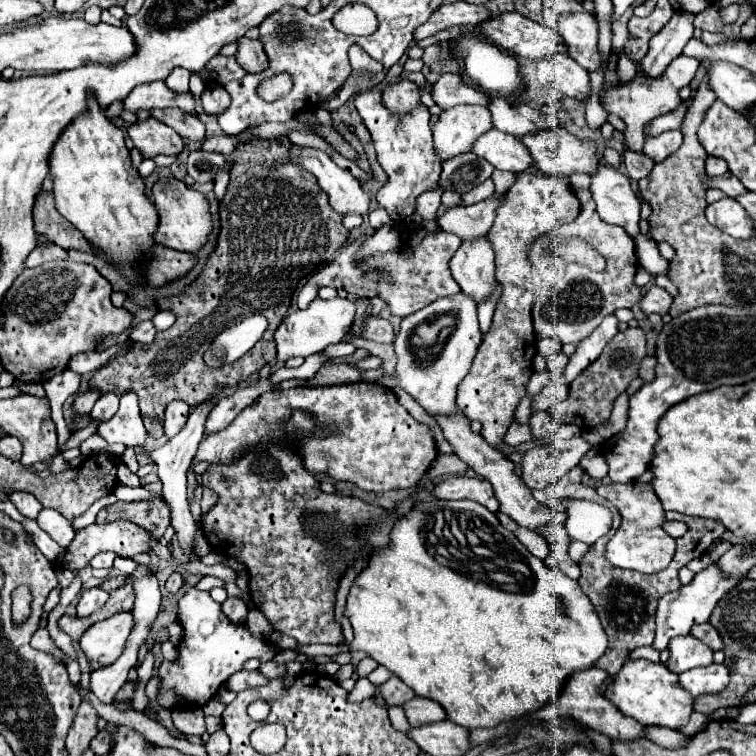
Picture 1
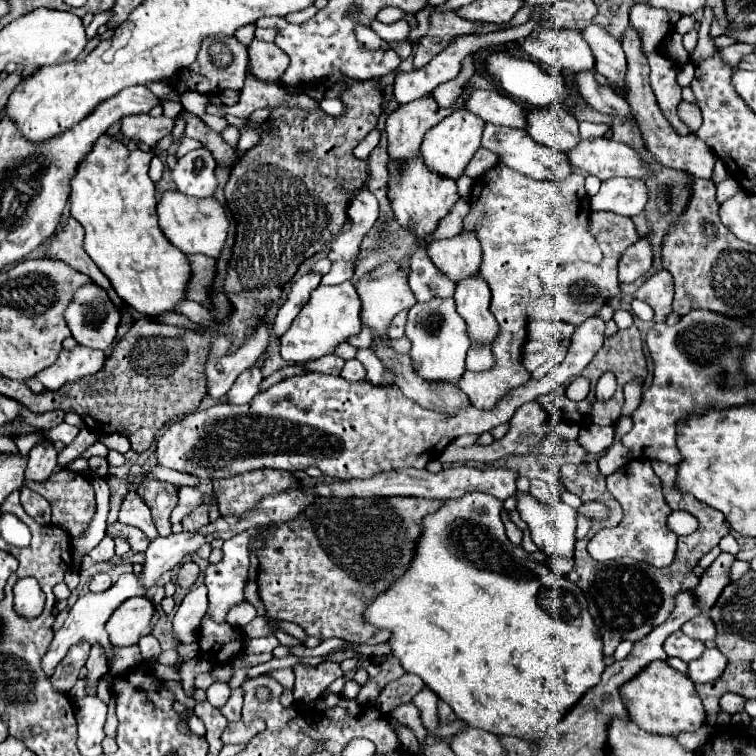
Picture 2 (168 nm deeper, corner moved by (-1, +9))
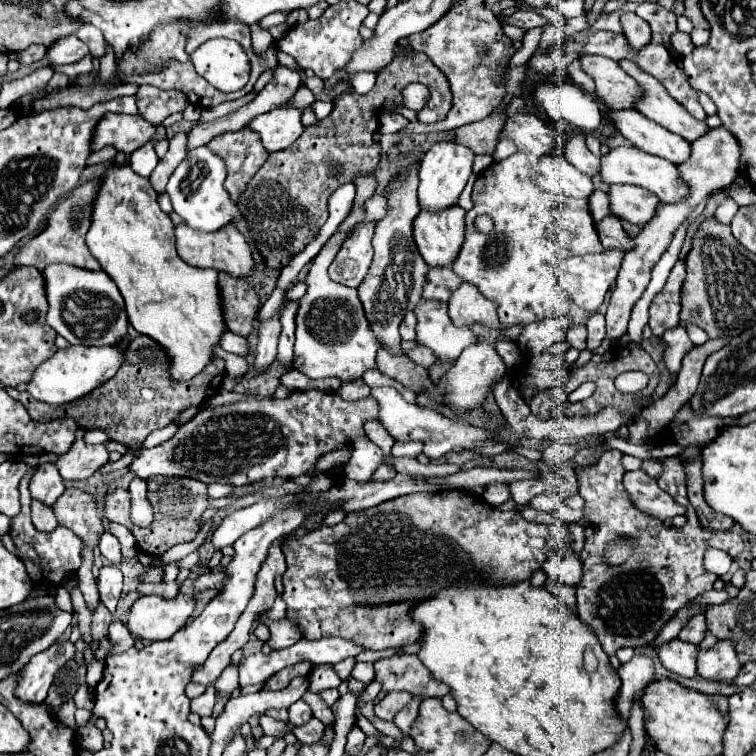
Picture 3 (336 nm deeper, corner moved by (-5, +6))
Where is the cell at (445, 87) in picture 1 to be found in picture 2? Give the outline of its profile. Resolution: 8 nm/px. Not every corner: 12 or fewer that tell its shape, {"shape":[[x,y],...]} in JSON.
{"shape":[[470,88],[464,108],[490,124],[524,128],[522,106]]}

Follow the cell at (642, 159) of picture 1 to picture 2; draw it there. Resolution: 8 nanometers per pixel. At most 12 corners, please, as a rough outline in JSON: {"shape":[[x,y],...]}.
{"shape":[[626,30],[624,98],[662,166],[712,180],[716,154],[658,110],[638,34]]}

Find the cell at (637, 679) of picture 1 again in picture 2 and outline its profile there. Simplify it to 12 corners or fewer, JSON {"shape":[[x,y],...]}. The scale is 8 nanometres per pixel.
{"shape":[[650,662],[620,686],[630,720],[652,734],[696,732],[694,682]]}

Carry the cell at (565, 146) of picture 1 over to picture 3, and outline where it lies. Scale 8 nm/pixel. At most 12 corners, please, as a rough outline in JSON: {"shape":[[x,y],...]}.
{"shape":[[638,147],[604,155],[600,175],[662,203],[688,197],[678,167]]}

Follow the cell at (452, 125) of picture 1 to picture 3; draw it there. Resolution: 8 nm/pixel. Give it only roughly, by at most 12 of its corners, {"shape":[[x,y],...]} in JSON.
{"shape":[[440,141],[424,155],[418,203],[454,207],[472,175],[474,153]]}

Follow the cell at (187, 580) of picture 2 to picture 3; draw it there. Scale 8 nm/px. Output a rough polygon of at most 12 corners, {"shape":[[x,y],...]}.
{"shape":[[208,571],[194,581],[198,591],[220,591],[224,571]]}

